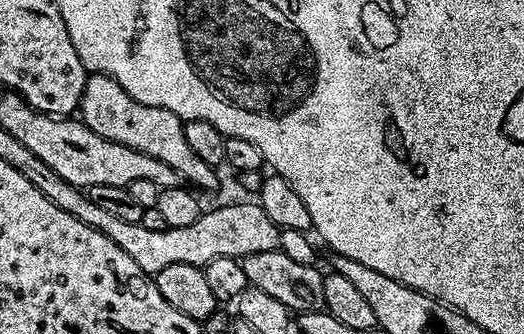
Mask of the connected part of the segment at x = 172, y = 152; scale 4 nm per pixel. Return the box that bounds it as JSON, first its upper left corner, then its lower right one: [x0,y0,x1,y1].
[78,73,217,190]

